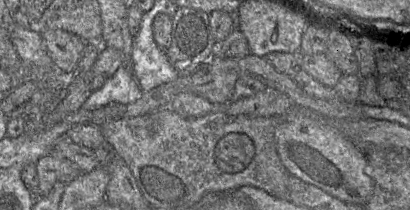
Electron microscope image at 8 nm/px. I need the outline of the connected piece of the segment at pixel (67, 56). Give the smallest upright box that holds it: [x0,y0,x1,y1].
[41,30,86,75]

